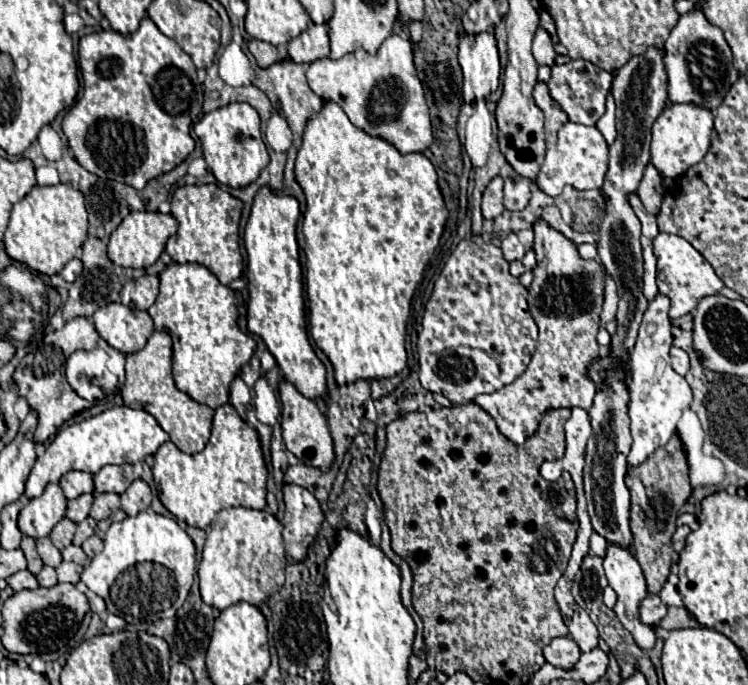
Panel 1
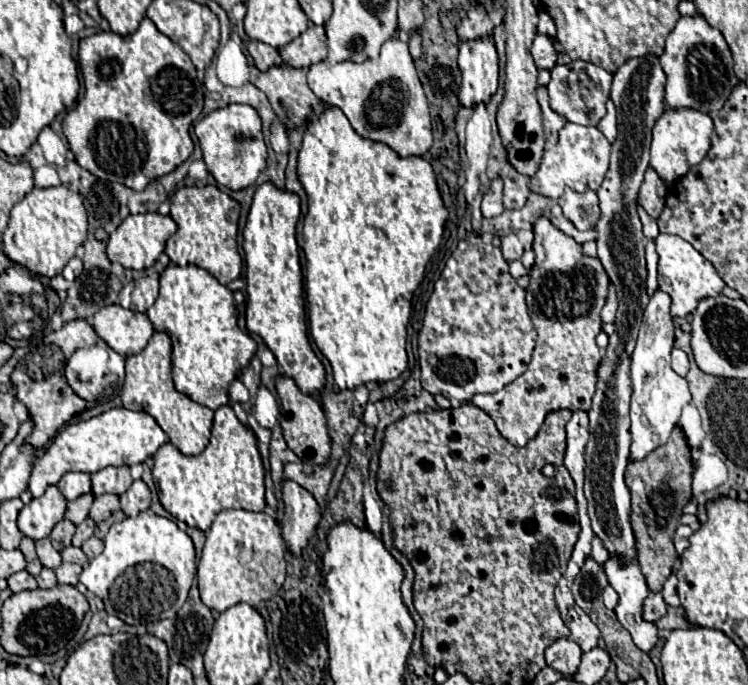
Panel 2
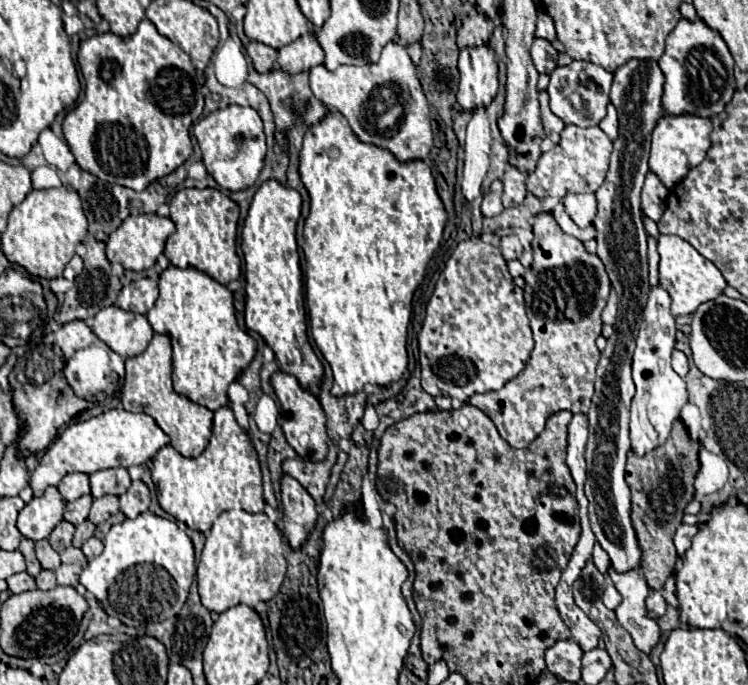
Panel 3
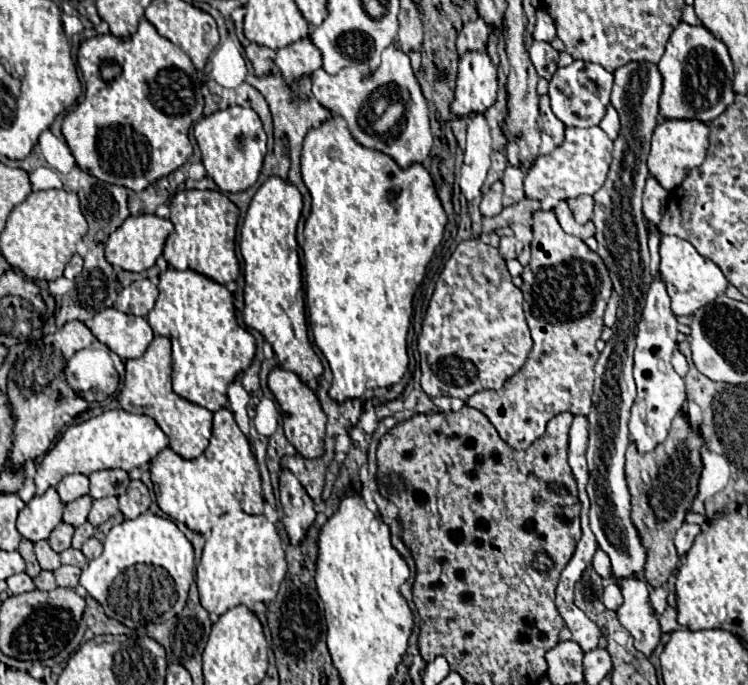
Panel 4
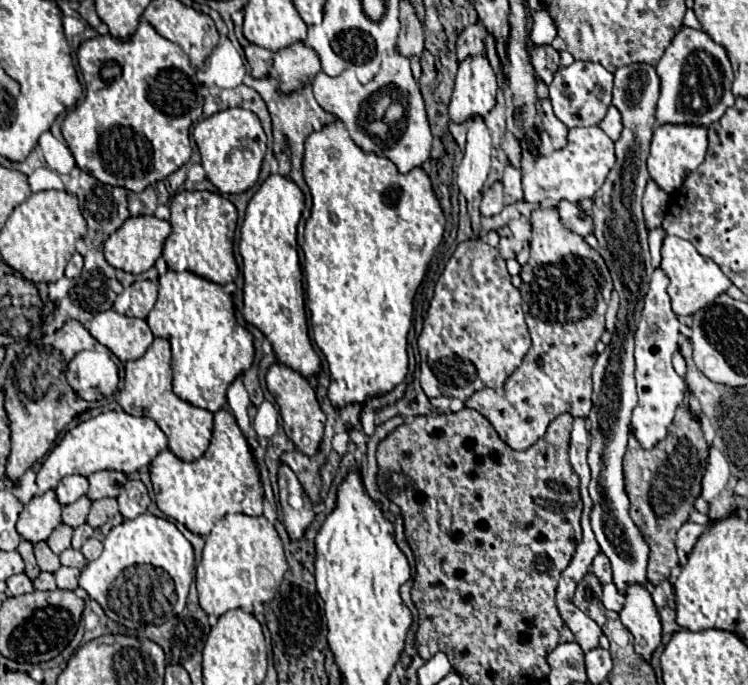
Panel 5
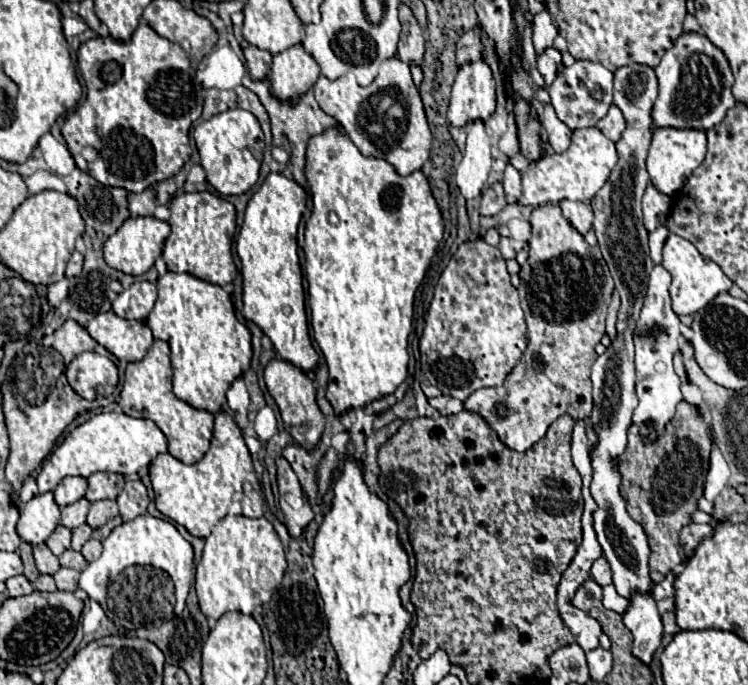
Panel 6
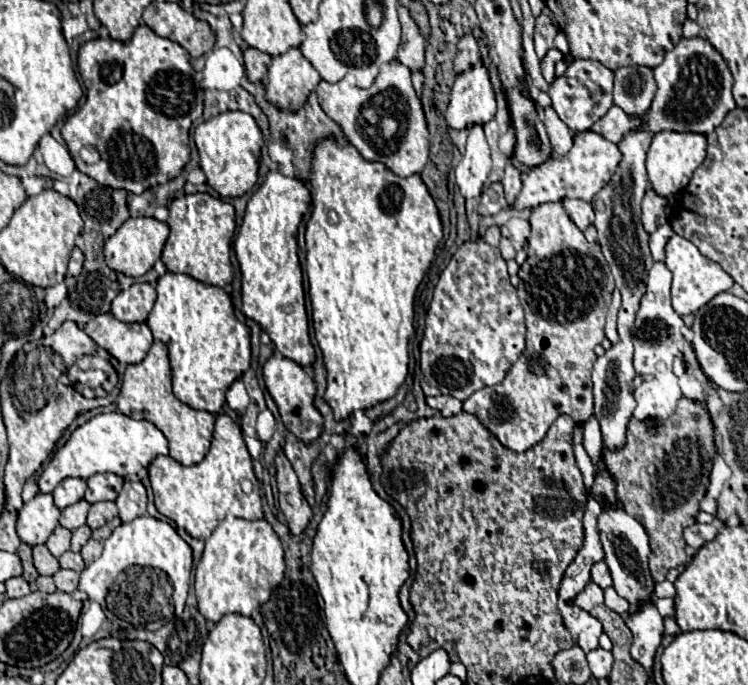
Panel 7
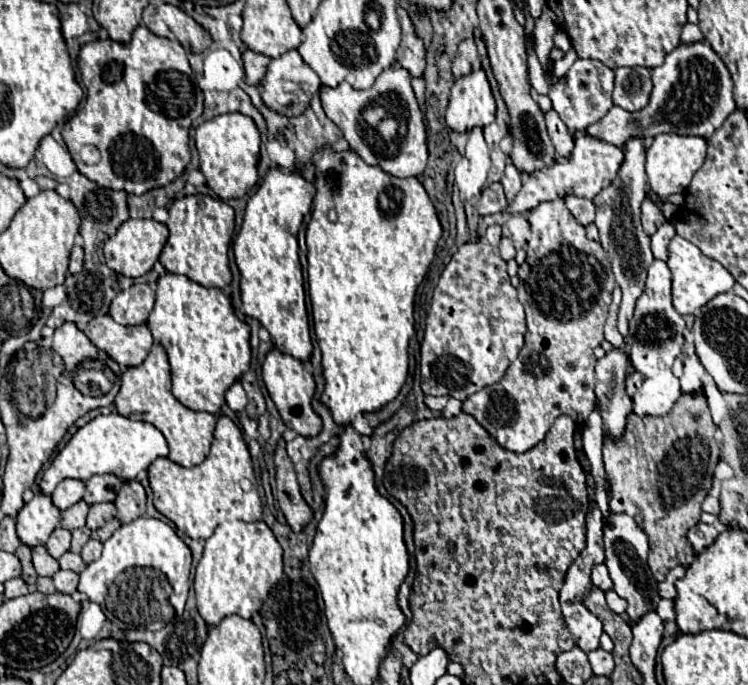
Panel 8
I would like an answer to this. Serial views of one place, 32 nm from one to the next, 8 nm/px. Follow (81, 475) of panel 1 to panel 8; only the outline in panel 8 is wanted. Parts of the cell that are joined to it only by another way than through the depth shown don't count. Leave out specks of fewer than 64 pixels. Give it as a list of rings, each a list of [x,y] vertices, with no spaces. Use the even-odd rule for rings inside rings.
[[[64,480],[52,492],[52,502],[58,510],[66,510],[80,502],[84,496],[84,482],[82,480]]]

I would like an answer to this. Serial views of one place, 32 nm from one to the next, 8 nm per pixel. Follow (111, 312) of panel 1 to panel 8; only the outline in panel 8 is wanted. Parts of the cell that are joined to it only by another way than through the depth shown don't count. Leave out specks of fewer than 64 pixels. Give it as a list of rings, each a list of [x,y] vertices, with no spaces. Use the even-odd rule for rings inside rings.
[[[108,314],[92,318],[84,334],[120,368],[140,366],[152,348],[152,334],[146,326],[120,326]]]

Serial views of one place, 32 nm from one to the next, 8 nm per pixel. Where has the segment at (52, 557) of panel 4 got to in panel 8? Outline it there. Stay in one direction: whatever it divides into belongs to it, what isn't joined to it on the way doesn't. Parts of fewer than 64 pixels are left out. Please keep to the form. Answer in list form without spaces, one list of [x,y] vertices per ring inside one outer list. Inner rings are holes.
[[[44,546],[32,548],[32,562],[34,562],[34,568],[36,568],[38,576],[52,576],[60,570],[58,562],[48,554],[48,550]]]

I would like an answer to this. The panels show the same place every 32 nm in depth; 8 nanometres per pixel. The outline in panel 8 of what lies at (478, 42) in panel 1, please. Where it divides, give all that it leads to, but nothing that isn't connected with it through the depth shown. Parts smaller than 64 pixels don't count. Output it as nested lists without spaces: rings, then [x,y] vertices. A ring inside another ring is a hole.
[[[476,70],[454,82],[446,108],[446,124],[454,132],[484,128],[494,122],[496,104],[484,70]]]

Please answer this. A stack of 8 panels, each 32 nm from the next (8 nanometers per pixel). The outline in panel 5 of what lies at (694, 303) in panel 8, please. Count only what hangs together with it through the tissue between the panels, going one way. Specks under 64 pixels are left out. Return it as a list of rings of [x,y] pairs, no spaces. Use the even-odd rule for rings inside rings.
[[[666,236],[662,244],[662,264],[660,268],[670,276],[670,286],[668,294],[672,298],[672,310],[674,314],[694,314],[700,308],[704,308],[708,302],[712,302],[716,296],[726,292],[732,282],[724,272],[720,270],[718,264],[714,264],[710,258],[704,258],[698,254],[698,250],[688,242],[678,236]]]

